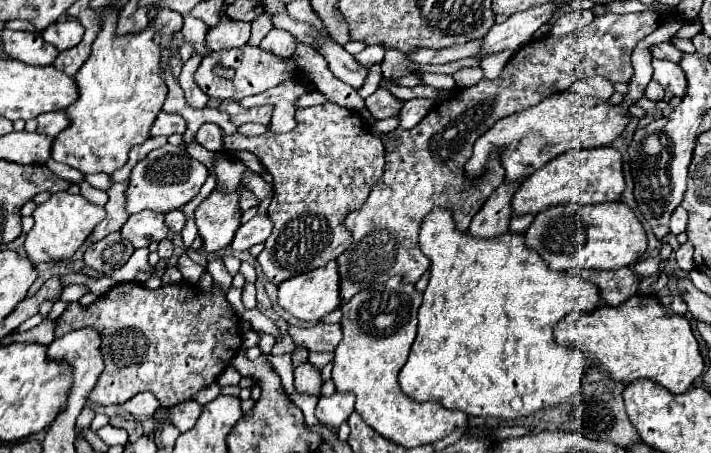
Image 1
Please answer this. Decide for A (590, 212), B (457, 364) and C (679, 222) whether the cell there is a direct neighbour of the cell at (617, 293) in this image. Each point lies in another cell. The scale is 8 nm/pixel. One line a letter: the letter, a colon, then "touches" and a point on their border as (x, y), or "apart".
A: touches (616, 269)
B: touches (598, 292)
C: apart

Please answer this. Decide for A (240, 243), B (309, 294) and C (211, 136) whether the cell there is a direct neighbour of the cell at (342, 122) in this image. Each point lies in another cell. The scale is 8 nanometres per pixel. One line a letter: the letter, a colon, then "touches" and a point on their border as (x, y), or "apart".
A: touches (272, 227)
B: touches (307, 270)
C: touches (223, 143)

